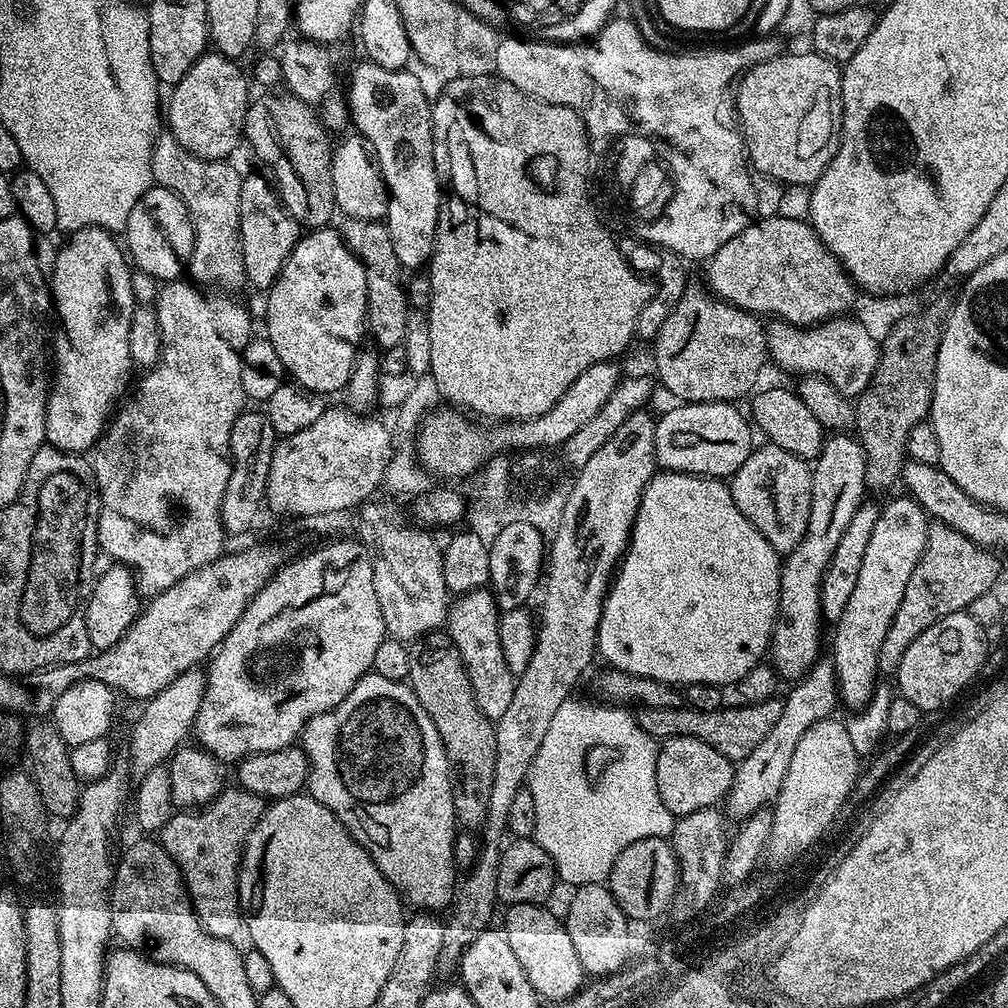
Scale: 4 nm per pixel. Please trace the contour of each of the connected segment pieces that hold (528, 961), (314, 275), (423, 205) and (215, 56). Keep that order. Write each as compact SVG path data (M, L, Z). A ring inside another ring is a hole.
M514 904L507 909L502 931L537 996L545 1001L569 999L586 983L586 973L563 919L538 904Z
M329 226L326 228L305 231L300 239L296 241L290 258L286 258L286 262L282 266L278 278L266 292L266 296L268 296L268 332L266 332L266 338L274 346L278 358L282 358L282 366L284 367L285 373L287 373L295 383L301 384L306 390L321 394L336 392L339 388L340 391L347 389L348 379L352 373L352 368L356 365L358 349L361 347L361 345L359 346L360 339L362 339L363 336L366 336L366 321L368 318L368 303L366 302L366 270L362 266L359 255L357 255L353 249L352 252L348 249L347 242L344 241L334 229L335 227Z
M363 62L352 72L352 81L348 84L348 92L346 91L346 103L348 105L348 114L350 124L359 135L364 136L372 143L372 148L376 151L376 161L380 163L380 169L384 175L384 181L388 187L388 214L386 223L390 230L390 238L394 242L394 254L398 254L398 262L401 269L416 268L412 270L420 270L425 267L432 259L432 251L436 245L436 231L442 219L442 185L440 176L436 173L436 163L434 162L434 142L432 141L432 104L426 98L426 94L422 94L422 86L418 83L418 78L414 78L411 70L386 70L382 66L371 62Z
M208 50L186 70L186 78L171 89L172 97L166 100L166 128L190 154L203 160L228 160L231 152L242 144L250 95L248 80L240 66L229 56Z

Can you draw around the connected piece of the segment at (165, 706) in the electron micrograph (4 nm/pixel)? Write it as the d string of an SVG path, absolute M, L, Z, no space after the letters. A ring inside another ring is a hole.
M199 667L191 668L182 673L166 690L154 694L143 705L140 718L132 726L132 734L128 738L128 760L132 763L130 772L133 777L139 778L150 774L150 770L167 765L177 748L189 739L195 729L198 710L204 701L206 676Z

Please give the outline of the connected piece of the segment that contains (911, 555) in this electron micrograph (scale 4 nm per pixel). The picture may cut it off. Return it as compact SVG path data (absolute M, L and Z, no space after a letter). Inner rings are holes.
M907 494L886 503L880 509L874 535L866 545L862 567L858 570L858 582L850 593L850 602L840 620L835 621L836 637L832 640L830 659L836 668L838 700L848 710L865 708L878 683L878 650L886 642L886 630L894 622L894 614L902 606L902 594L906 594L906 582L926 550L926 538L930 517L918 501Z

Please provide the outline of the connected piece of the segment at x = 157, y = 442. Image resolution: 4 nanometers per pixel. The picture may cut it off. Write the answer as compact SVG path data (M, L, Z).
M184 278L167 281L159 289L159 296L155 300L154 307L158 318L158 330L160 331L160 361L141 375L144 377L141 378L136 393L132 397L129 395L119 405L118 411L111 417L108 427L104 429L103 436L97 440L95 449L90 456L92 473L96 475L96 489L100 492L99 551L103 555L105 552L106 555L113 556L116 559L113 561L117 565L131 568L132 575L136 577L139 591L141 593L149 592L147 595L152 598L160 595L161 592L170 590L180 580L189 576L191 572L207 564L213 564L226 552L226 547L224 548L226 533L220 517L220 507L232 473L230 434L234 430L234 422L246 408L246 397L242 390L242 353L244 347L254 336L252 316L248 313L247 306L236 299L240 298L232 294L221 294L216 290L205 290Z

